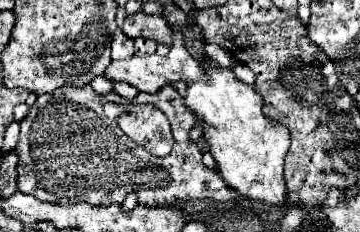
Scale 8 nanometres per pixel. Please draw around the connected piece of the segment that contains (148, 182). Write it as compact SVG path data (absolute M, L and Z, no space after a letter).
M62 86L62 88L58 88L56 92L50 92L50 94L40 94L38 96L38 100L36 100L36 104L34 106L30 106L30 110L28 110L28 116L20 122L20 128L22 128L22 132L20 132L20 140L18 140L18 146L16 146L16 156L20 158L20 166L18 166L18 190L20 192L24 192L24 194L32 194L34 198L38 198L40 202L52 202L52 204L62 204L62 206L66 206L66 204L76 204L76 202L88 202L88 204L92 204L92 206L110 206L110 204L122 204L122 200L130 194L130 192L136 192L136 194L140 194L140 204L144 204L144 206L170 206L170 204L174 204L174 202L178 202L178 200L216 200L216 202L228 202L228 200L242 200L242 196L238 196L238 192L234 192L230 186L226 186L226 182L214 172L214 170L210 170L210 168L206 168L204 164L202 164L202 152L200 152L200 148L196 146L196 144L190 144L190 140L188 140L188 132L192 130L192 112L186 108L186 104L184 104L184 100L182 100L182 96L172 88L172 86L166 86L166 88L160 88L158 92L154 92L154 94L148 94L148 104L154 104L154 106L158 106L168 118L170 118L170 124L174 124L174 148L172 148L172 152L168 154L168 156L164 156L164 158L158 158L158 156L152 156L150 152L146 152L142 146L138 146L138 144L134 144L128 136L124 136L122 134L122 130L120 128L116 128L116 124L112 122L112 120L106 120L106 116L104 116L104 112L102 112L102 106L104 106L104 96L100 96L100 94L96 94L90 86L82 86L82 88L74 88L74 86Z

